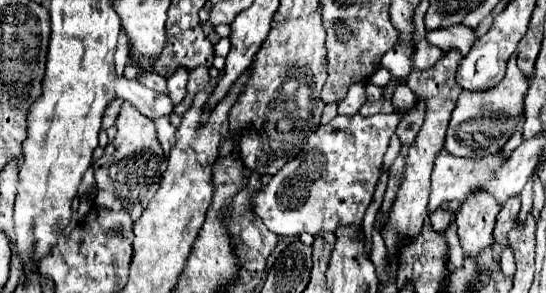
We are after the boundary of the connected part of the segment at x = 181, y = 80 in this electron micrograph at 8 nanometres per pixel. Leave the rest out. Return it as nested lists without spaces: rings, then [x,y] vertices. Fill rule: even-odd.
[[[178,68],[178,72],[174,72],[168,78],[168,96],[174,104],[180,104],[186,96],[186,82],[188,82],[188,72],[184,68]]]

